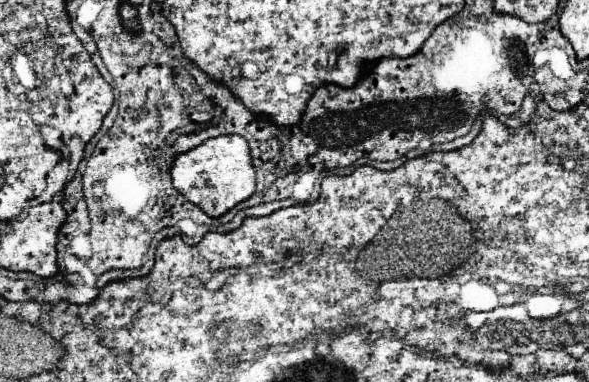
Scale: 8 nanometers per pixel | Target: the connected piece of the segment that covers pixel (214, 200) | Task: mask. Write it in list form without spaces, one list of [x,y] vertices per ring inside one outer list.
[[[220,135],[208,139],[188,153],[178,155],[172,167],[172,183],[190,203],[202,207],[206,215],[214,219],[222,217],[234,205],[246,201],[252,195],[252,191],[246,189],[256,189],[252,157],[246,139],[242,139],[240,135]]]

